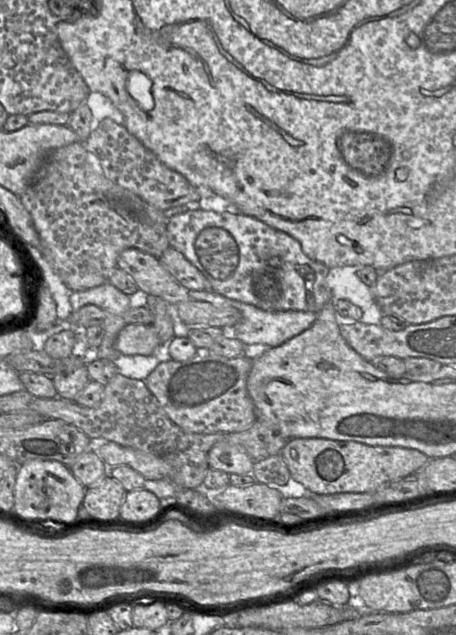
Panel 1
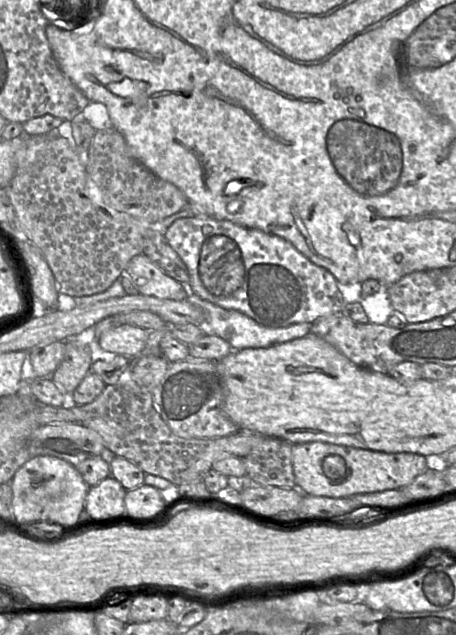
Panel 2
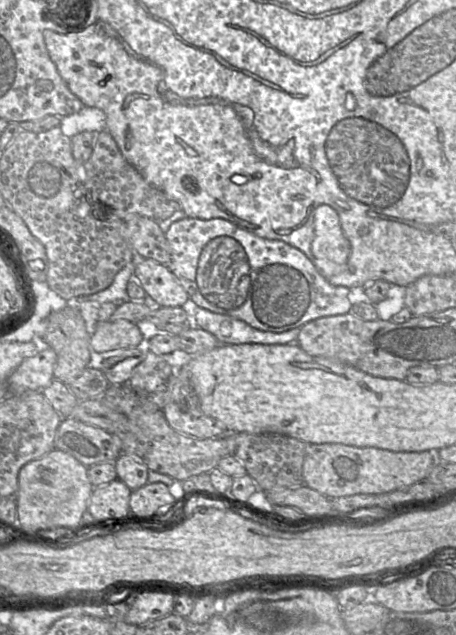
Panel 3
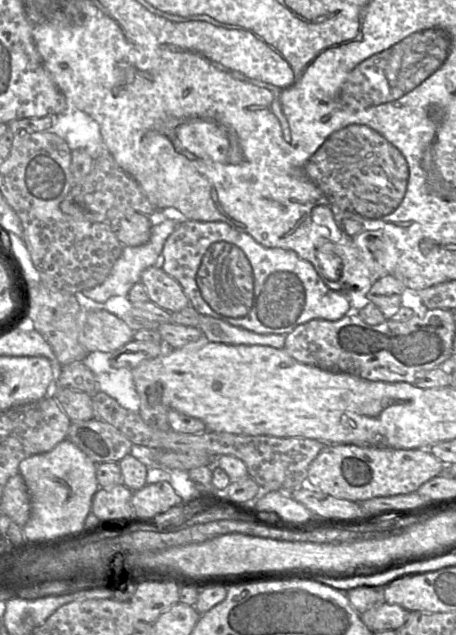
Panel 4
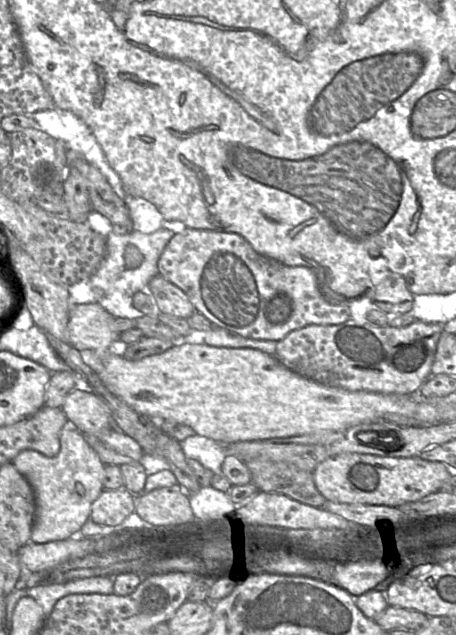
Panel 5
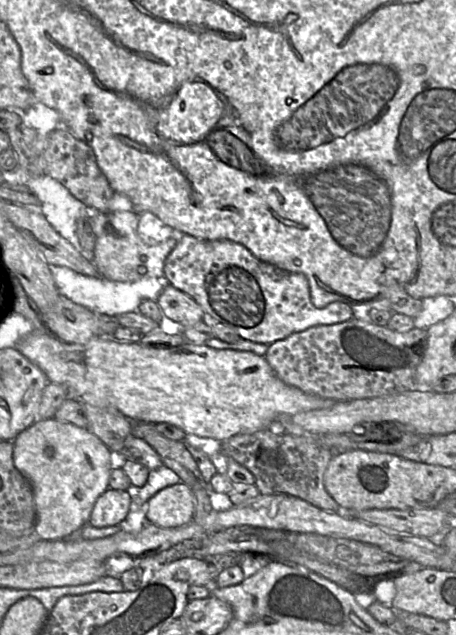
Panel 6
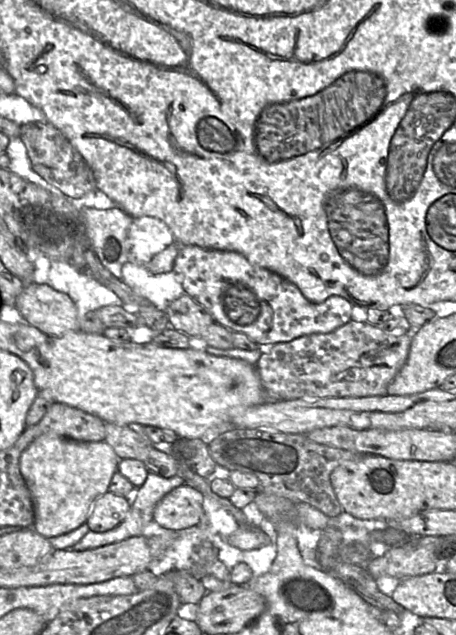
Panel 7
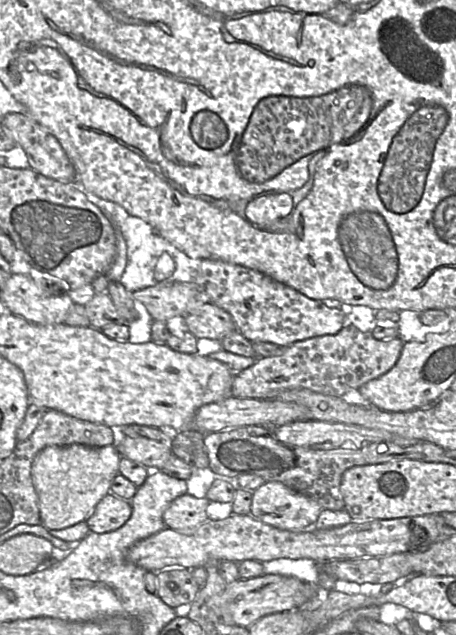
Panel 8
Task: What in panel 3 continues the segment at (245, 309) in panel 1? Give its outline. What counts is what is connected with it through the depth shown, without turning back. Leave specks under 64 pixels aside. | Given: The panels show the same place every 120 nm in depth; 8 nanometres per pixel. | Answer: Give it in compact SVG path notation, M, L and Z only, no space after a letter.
M190 307L190 310L192 323L210 332L222 345L290 344L297 341L300 332L300 327L284 332L263 331L231 316L217 314L199 307Z

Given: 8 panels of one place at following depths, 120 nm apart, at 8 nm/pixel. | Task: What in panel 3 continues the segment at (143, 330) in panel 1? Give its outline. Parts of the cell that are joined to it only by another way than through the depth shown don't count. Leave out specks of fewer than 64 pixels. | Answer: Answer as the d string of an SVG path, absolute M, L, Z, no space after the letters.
M120 319L116 321L100 321L97 323L93 334L90 336L91 350L98 353L116 351L118 349L133 348L143 346L148 335L144 335L138 326L128 320Z

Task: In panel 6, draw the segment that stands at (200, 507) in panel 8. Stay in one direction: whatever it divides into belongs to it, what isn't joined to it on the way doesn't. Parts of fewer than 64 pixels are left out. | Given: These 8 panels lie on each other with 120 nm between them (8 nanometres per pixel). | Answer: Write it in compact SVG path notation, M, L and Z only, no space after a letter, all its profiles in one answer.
M180 481L154 494L147 501L144 511L149 523L162 528L173 528L192 521L194 508L192 489Z

